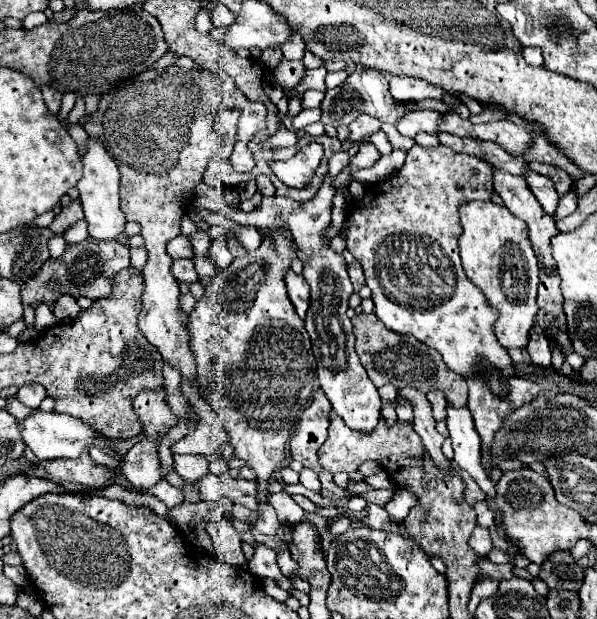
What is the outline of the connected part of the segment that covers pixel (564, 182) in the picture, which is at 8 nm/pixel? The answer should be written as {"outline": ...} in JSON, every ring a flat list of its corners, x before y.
{"outline":[[531,162,529,164,535,172,539,172,539,174,545,174,547,178,551,178,553,182,555,182,555,186,557,186,557,192,563,196,569,188,571,188,571,176,567,176,567,172,563,172,563,170,559,170,559,168,555,168,555,166,549,166,549,164,543,164,543,162]]}

